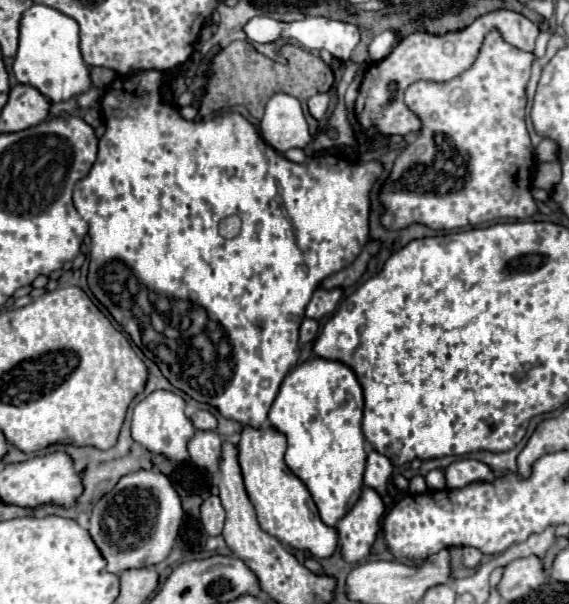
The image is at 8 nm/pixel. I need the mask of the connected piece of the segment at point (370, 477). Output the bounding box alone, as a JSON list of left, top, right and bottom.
[364,450,392,496]

